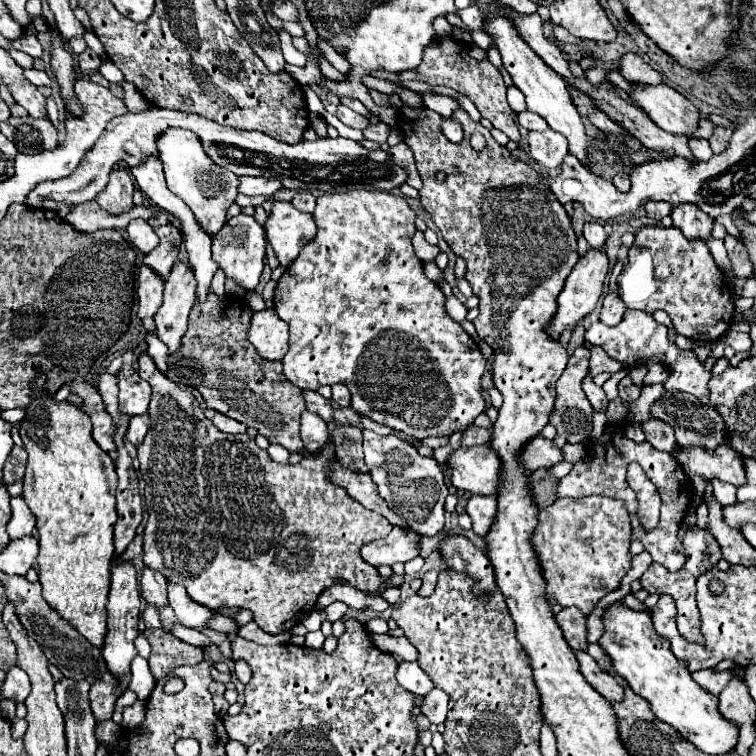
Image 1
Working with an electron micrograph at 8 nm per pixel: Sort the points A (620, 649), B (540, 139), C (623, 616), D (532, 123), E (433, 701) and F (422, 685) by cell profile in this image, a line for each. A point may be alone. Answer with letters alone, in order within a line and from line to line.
A C
B
D
E
F

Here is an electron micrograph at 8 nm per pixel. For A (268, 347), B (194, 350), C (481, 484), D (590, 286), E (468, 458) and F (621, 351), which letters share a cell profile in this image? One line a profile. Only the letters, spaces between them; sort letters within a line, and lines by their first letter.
A
B
C E
D
F

